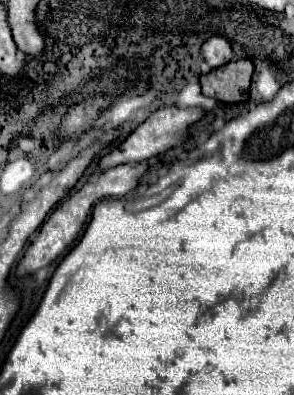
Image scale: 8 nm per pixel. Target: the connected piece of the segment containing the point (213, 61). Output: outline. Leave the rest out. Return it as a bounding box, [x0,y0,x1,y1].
[201,37,233,69]

